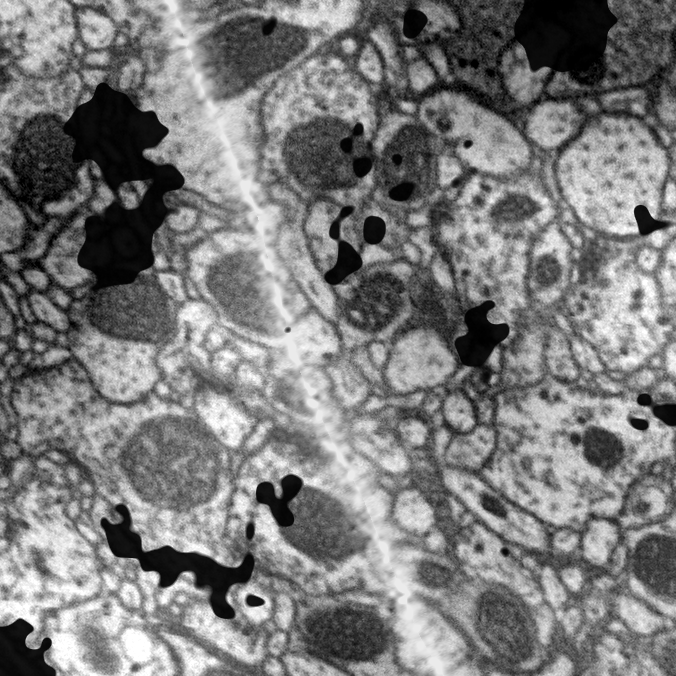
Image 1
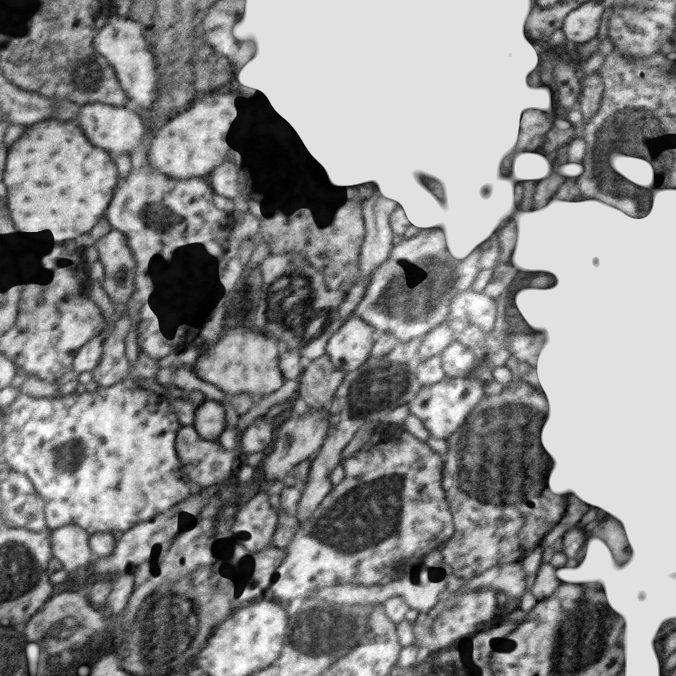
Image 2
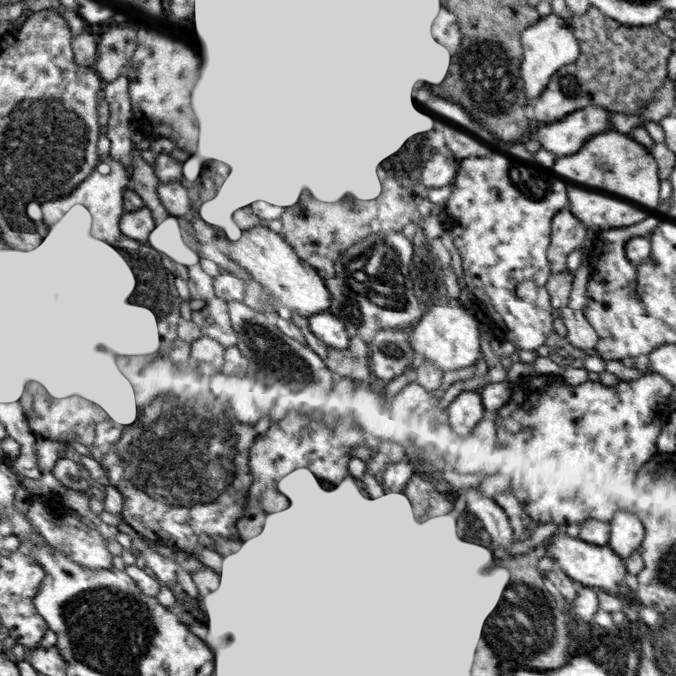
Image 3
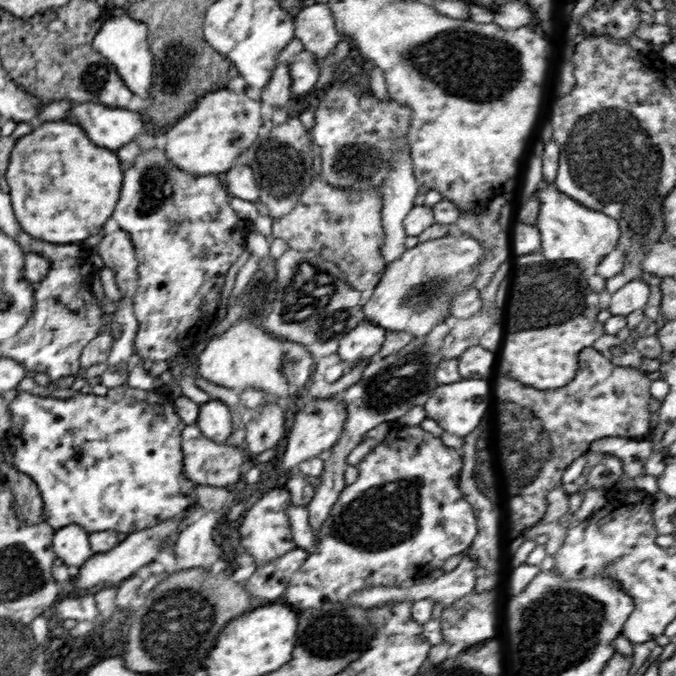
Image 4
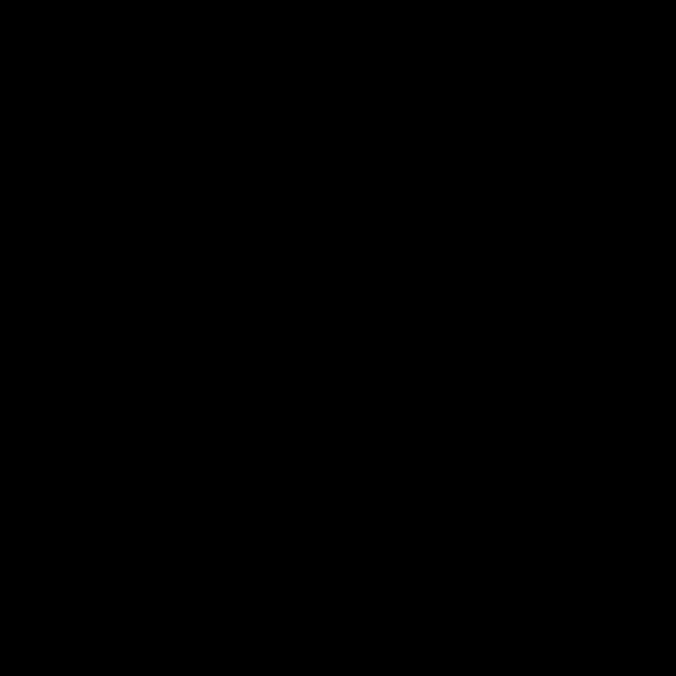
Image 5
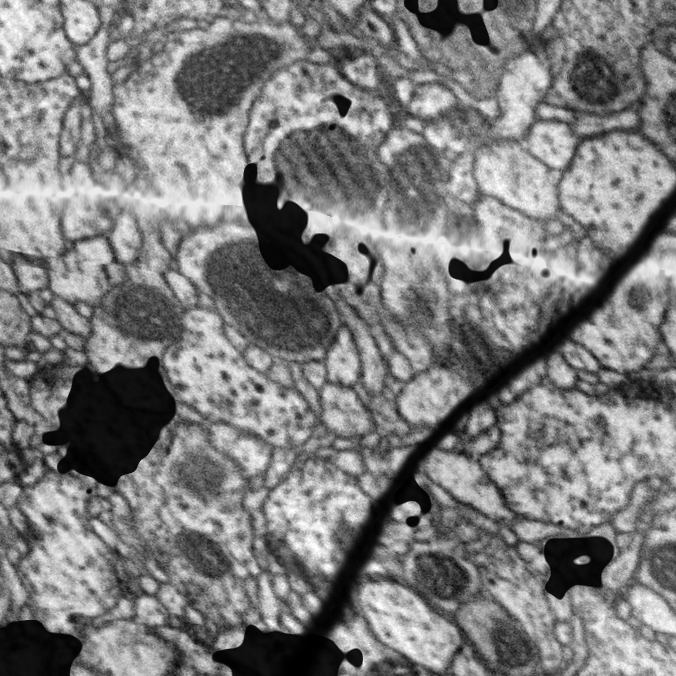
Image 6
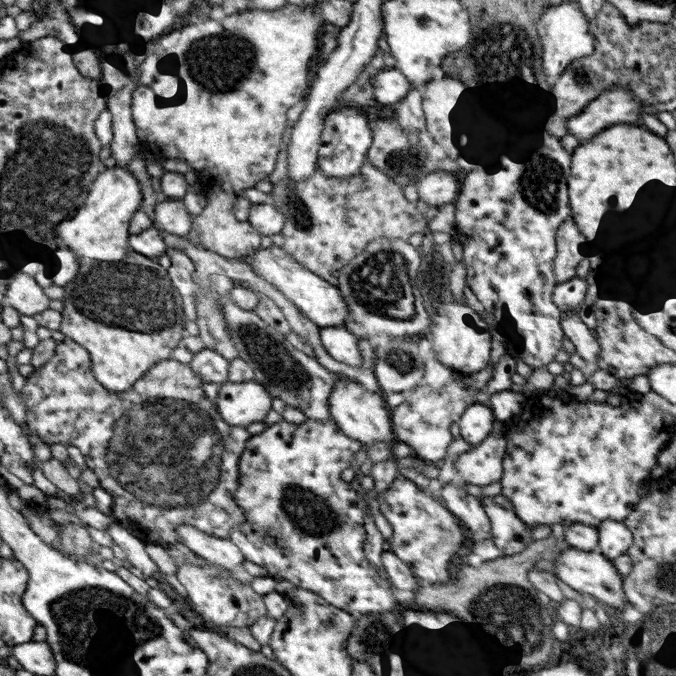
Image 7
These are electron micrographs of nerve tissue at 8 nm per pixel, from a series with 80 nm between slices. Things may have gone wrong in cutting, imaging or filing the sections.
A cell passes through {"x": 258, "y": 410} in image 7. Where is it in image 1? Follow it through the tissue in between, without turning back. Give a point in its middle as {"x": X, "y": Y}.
{"x": 222, "y": 414}

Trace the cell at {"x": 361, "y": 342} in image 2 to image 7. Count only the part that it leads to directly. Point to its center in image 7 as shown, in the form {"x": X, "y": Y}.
{"x": 341, "y": 343}

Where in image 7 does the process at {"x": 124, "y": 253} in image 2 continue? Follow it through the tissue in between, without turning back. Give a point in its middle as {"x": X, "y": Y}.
{"x": 571, "y": 248}

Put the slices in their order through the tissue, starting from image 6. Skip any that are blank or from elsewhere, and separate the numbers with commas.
6, 1, 2, 4, 3, 7

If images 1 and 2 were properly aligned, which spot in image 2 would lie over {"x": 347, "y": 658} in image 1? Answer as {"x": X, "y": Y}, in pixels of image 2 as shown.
{"x": 332, "y": 651}

